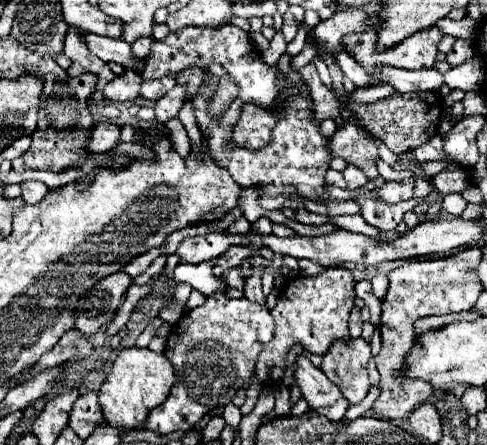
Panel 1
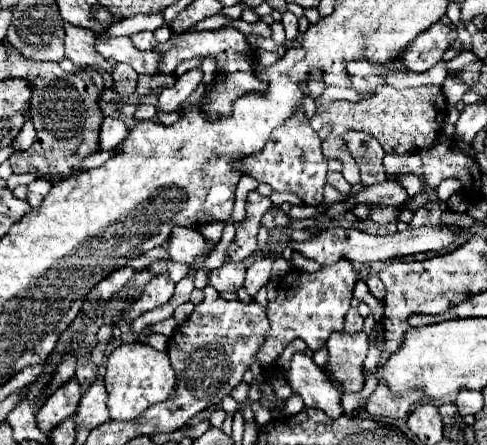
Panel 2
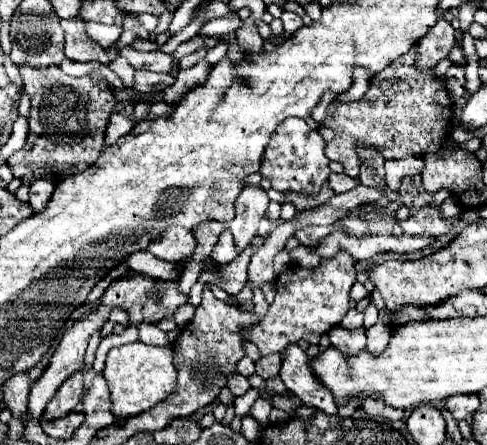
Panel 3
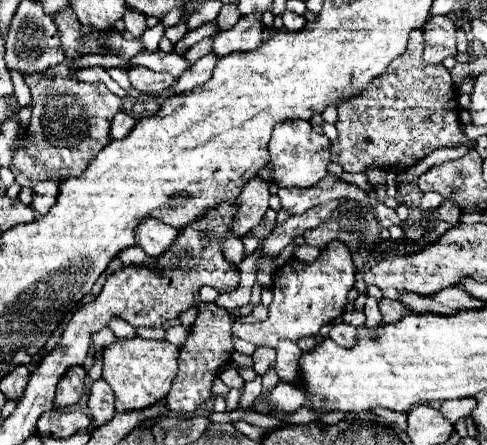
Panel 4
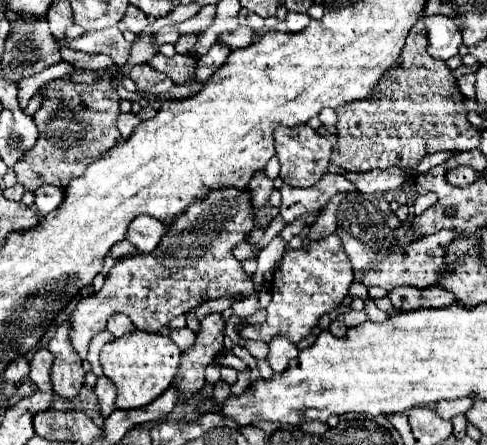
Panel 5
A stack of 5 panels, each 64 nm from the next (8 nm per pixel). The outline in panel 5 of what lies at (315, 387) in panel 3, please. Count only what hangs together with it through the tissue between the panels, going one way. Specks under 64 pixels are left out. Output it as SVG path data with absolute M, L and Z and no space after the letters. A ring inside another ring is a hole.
M276 336L276 340L272 340L268 346L270 346L268 362L270 362L270 366L272 366L272 370L274 370L276 374L278 374L278 372L284 372L284 368L288 368L288 362L298 356L296 344L290 342L288 338Z

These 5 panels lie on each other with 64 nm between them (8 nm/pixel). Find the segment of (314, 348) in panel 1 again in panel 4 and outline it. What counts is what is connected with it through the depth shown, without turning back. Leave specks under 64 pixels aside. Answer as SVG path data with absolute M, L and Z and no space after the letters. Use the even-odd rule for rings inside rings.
M332 240L320 254L320 258L314 264L304 264L296 258L292 258L284 268L280 268L274 276L274 300L268 308L268 318L258 324L234 324L234 334L238 338L244 338L256 346L276 348L278 340L288 338L292 342L306 338L306 336L318 336L320 328L338 316L346 312L348 304L348 292L354 286L356 268L352 262L352 256L348 252L348 246L340 240Z

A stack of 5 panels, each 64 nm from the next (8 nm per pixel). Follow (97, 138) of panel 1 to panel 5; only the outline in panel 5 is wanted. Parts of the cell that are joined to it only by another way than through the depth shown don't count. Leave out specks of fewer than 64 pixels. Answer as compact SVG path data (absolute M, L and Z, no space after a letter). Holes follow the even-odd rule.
M120 114L116 120L116 128L118 128L122 140L128 140L138 124L140 124L140 118L136 114Z

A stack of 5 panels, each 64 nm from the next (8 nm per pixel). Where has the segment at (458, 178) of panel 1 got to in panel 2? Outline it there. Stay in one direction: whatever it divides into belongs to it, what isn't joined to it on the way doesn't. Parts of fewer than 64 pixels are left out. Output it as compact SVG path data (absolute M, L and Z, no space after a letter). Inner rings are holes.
M446 178L446 180L442 180L442 182L438 184L438 188L436 188L438 200L440 200L440 202L446 202L452 194L456 194L456 192L460 192L460 190L462 190L460 180L456 180L456 178Z

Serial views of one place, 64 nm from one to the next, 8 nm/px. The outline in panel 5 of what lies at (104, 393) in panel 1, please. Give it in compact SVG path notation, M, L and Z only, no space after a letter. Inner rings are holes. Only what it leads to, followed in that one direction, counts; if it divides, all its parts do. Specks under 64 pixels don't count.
M136 330L134 334L124 334L122 338L116 338L108 342L100 352L100 364L102 372L112 384L116 386L116 408L120 410L134 410L142 408L150 402L154 402L160 394L164 394L178 372L180 364L180 350L178 346L168 338L160 334L148 334L142 330Z

